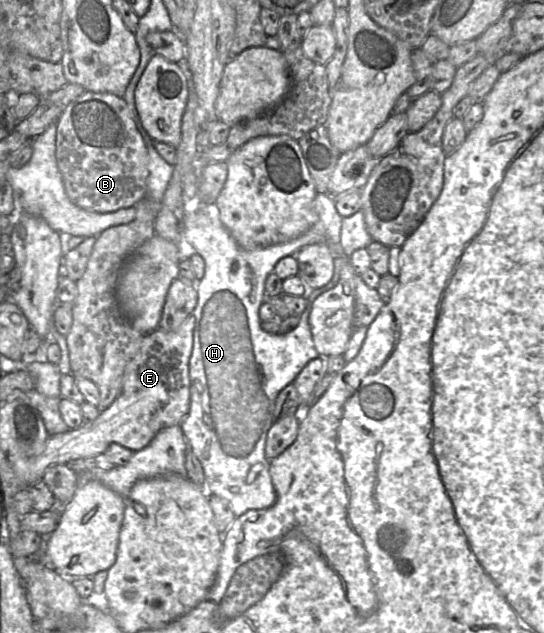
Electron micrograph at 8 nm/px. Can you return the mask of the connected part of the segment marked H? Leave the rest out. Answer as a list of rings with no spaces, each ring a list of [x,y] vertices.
[[[317,193],[315,197],[315,210],[318,214],[318,223],[311,229],[300,235],[299,237],[290,240],[285,243],[279,243],[275,245],[269,245],[264,248],[259,248],[255,250],[246,250],[240,247],[235,239],[231,236],[229,231],[223,225],[220,220],[219,210],[216,204],[206,204],[202,203],[199,199],[198,201],[186,201],[183,205],[184,217],[182,219],[182,237],[184,245],[191,250],[191,252],[196,252],[205,261],[205,274],[200,281],[196,281],[196,289],[198,294],[197,305],[193,311],[193,316],[195,318],[195,328],[194,328],[194,340],[193,340],[193,350],[189,361],[189,376],[190,376],[190,410],[187,416],[181,423],[181,428],[188,443],[188,448],[190,448],[204,469],[204,475],[206,480],[206,488],[209,494],[215,494],[220,497],[227,499],[233,509],[236,517],[243,515],[248,510],[253,509],[265,509],[269,508],[276,502],[277,496],[274,489],[271,476],[270,476],[270,461],[265,455],[265,444],[267,439],[267,434],[272,424],[274,424],[274,410],[275,401],[283,388],[289,384],[293,384],[294,380],[301,372],[301,370],[313,359],[318,358],[320,355],[314,346],[314,341],[309,325],[309,316],[312,309],[312,304],[315,299],[322,293],[332,289],[340,279],[340,273],[342,269],[342,263],[334,262],[334,273],[332,279],[324,286],[308,290],[307,293],[307,307],[300,316],[300,322],[298,326],[288,334],[269,334],[264,331],[261,327],[262,321],[259,317],[259,309],[262,303],[266,300],[265,292],[265,281],[270,273],[274,271],[274,267],[277,262],[286,256],[296,256],[296,253],[304,246],[315,244],[315,243],[326,243],[328,245],[338,245],[340,246],[340,235],[341,235],[341,224],[342,216],[337,212],[335,207],[335,198],[330,194],[320,194]]]

